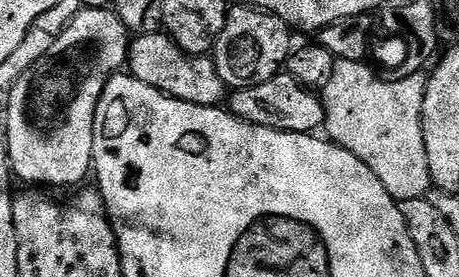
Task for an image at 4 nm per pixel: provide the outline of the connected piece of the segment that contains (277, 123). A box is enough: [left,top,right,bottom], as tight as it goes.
[228,70,328,134]

